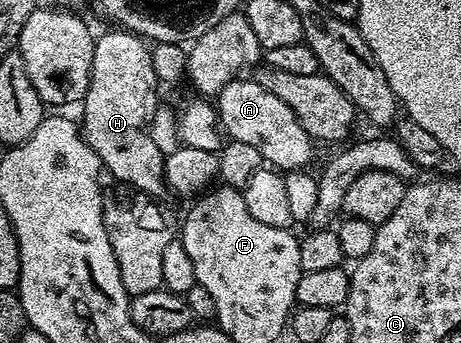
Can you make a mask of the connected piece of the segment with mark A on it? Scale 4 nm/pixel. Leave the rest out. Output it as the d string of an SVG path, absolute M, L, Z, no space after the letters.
M250 77L234 78L225 84L225 88L221 88L217 95L217 113L224 135L232 142L257 148L268 167L280 172L310 167L313 140L305 128L301 128L297 116L293 116L293 108L289 108L285 100L277 100L273 92L265 92L265 88Z

